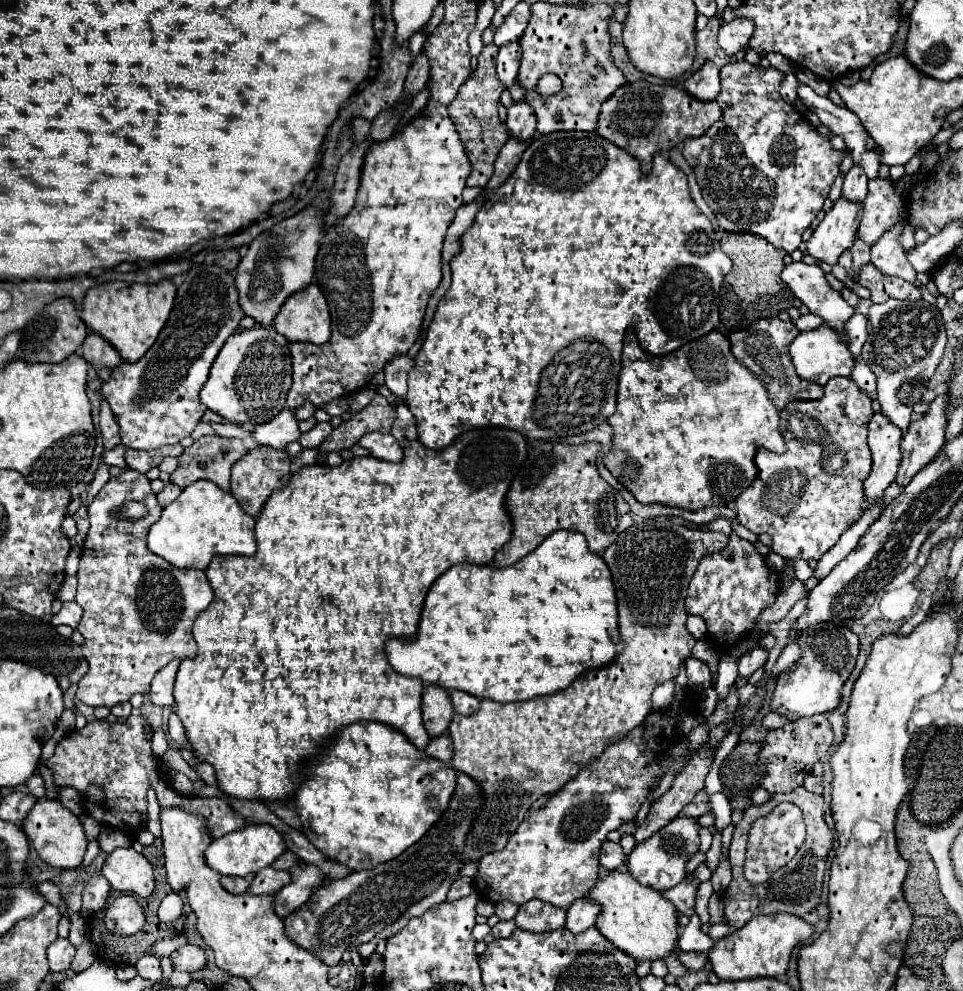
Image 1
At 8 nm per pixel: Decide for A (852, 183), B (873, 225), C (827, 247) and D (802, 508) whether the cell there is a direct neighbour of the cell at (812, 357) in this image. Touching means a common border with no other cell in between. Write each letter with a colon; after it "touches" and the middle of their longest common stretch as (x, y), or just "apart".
A: apart
B: apart
C: apart
D: touches (837, 376)

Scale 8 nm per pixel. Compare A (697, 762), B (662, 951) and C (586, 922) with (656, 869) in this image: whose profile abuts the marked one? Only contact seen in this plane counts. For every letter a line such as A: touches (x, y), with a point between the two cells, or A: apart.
A: touches (657, 831)
B: touches (640, 882)
C: apart

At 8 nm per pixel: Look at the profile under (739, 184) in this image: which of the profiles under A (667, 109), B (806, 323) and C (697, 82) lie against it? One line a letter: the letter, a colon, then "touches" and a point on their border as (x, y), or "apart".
A: touches (709, 127)
B: apart
C: touches (719, 84)

